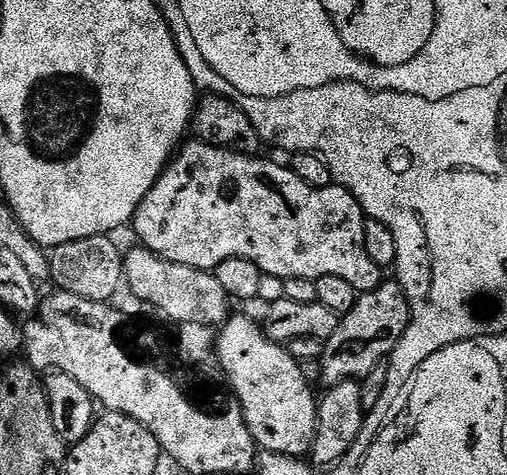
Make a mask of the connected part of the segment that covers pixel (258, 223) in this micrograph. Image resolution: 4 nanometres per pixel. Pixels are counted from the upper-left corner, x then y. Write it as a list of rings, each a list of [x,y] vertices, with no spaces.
[[[186,141],[170,158],[169,164],[159,176],[159,180],[151,188],[151,192],[147,192],[147,196],[143,196],[139,208],[133,214],[131,229],[137,233],[138,240],[136,241],[142,247],[165,261],[212,272],[216,271],[219,264],[223,264],[223,260],[242,258],[243,260],[251,260],[251,264],[258,266],[262,275],[268,276],[270,279],[284,278],[292,280],[292,278],[309,278],[308,280],[316,280],[323,276],[339,276],[342,280],[347,280],[347,284],[351,284],[351,288],[355,288],[358,295],[371,292],[375,287],[381,285],[383,281],[383,275],[381,275],[383,274],[382,267],[377,266],[375,260],[371,260],[371,256],[367,256],[367,252],[363,248],[365,212],[360,204],[357,203],[357,198],[351,196],[351,192],[347,192],[342,186],[336,184],[327,188],[311,188],[311,184],[303,184],[303,180],[299,180],[299,176],[295,176],[295,172],[290,170],[288,165],[281,163],[280,166],[279,163],[265,158],[266,156],[236,154],[233,150],[224,150],[206,142],[189,141]]]

